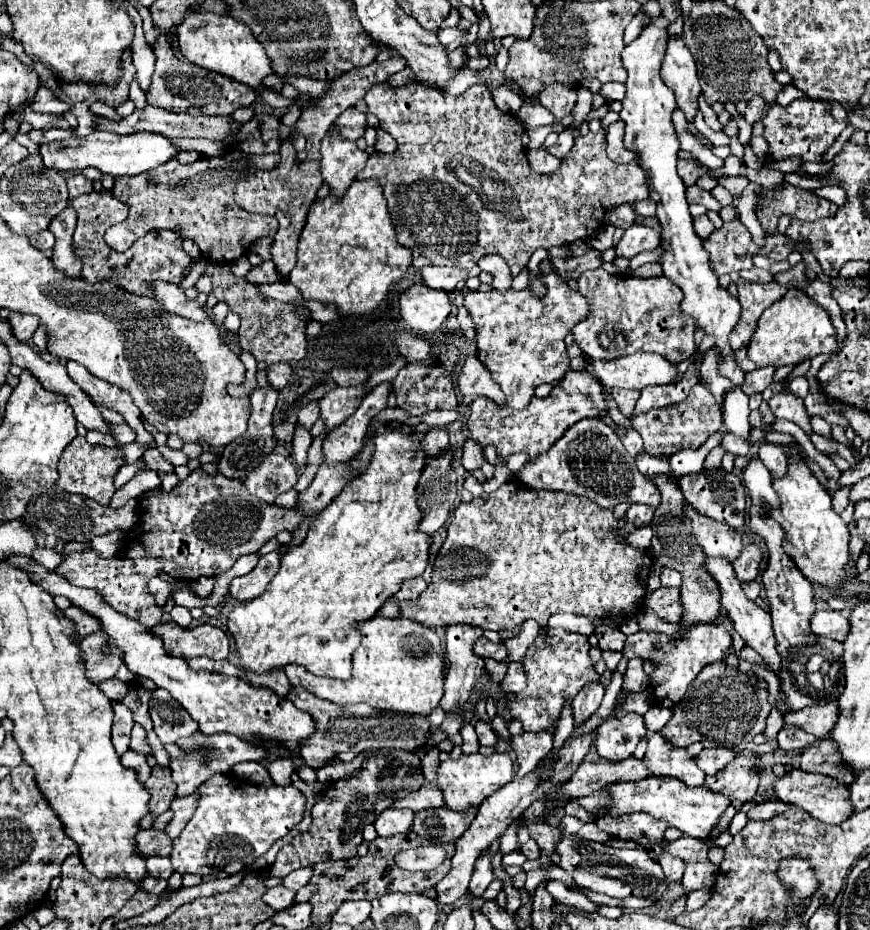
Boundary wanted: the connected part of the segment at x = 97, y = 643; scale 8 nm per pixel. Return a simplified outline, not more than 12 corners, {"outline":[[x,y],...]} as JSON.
{"outline":[[102,632],[86,636],[82,660],[94,684],[114,678],[122,664],[118,652],[104,654]]}

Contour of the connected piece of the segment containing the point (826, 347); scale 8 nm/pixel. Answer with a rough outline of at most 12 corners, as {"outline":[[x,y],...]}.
{"outline":[[790,288],[758,320],[748,356],[796,366],[836,354],[830,314]]}

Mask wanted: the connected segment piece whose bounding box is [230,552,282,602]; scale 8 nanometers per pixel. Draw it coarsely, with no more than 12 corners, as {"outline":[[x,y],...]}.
{"outline":[[280,552],[260,558],[250,574],[234,578],[232,598],[250,602],[278,572]]}

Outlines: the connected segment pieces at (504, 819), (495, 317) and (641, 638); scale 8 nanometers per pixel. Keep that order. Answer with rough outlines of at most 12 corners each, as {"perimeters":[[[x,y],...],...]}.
{"perimeters":[[[530,772],[478,806],[434,886],[440,906],[468,892],[474,862],[536,798],[552,792]],[[556,274],[544,298],[466,292],[478,360],[526,408],[570,370],[588,300]],[[732,620],[698,624],[678,640],[628,636],[624,658],[656,670],[656,704],[672,708],[698,672],[724,658]]]}

